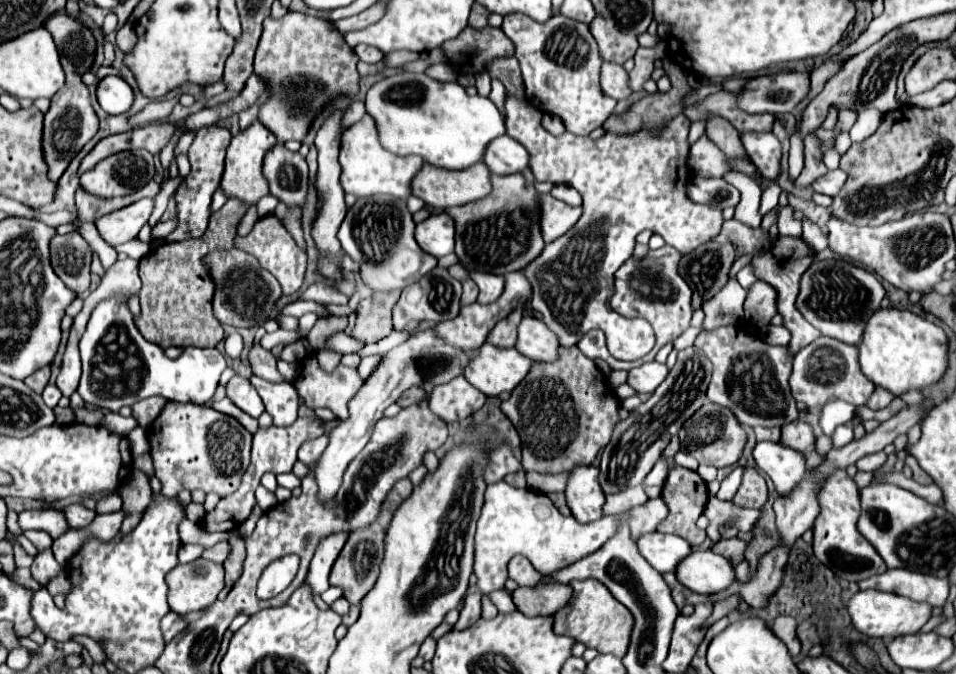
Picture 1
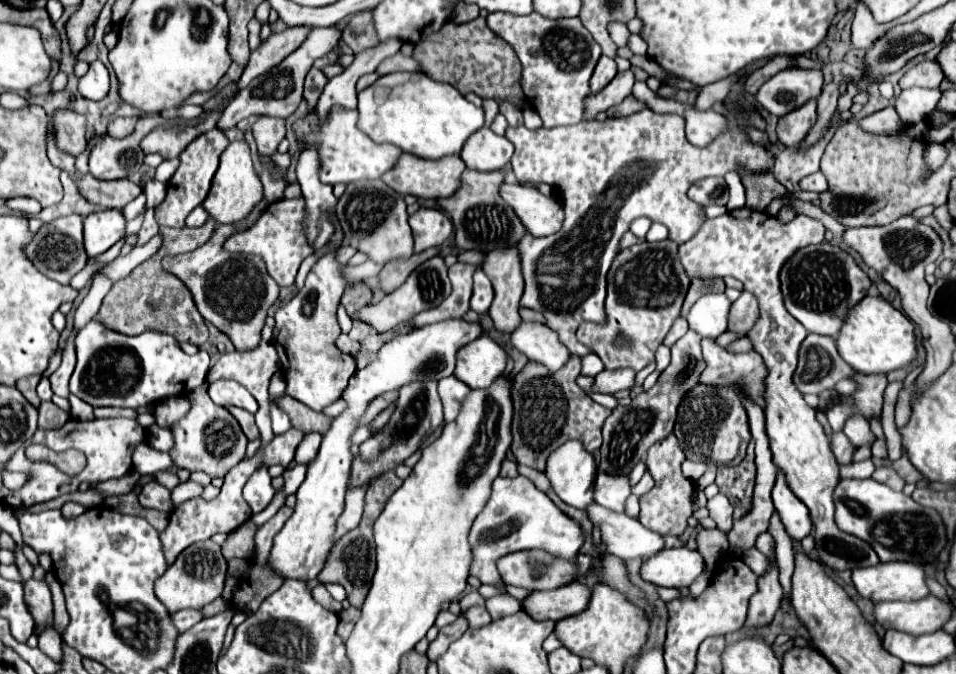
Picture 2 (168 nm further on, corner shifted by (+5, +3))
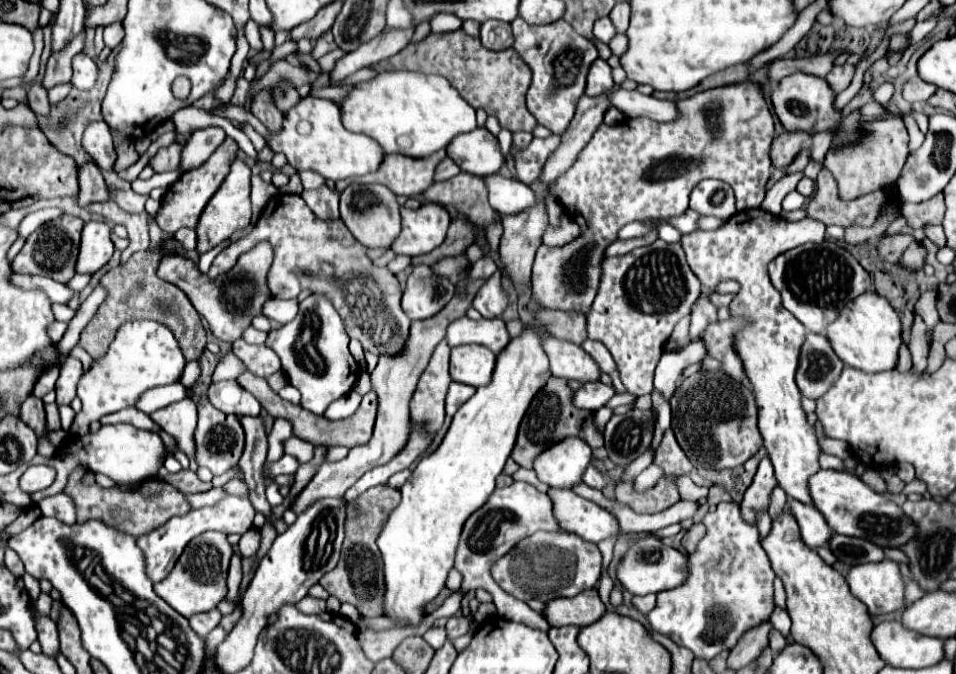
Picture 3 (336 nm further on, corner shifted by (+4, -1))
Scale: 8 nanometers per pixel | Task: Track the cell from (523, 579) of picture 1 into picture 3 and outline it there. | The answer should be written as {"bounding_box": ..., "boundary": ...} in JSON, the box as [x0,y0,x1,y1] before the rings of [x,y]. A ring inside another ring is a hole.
{"bounding_box":[491,532,601,602],"boundary":[[[537,532],[521,540],[507,556],[497,560],[491,574],[507,594],[523,602],[531,598],[549,602],[559,596],[577,596],[579,592],[593,588],[599,580],[599,570],[601,552],[597,544],[585,542],[569,532]]]}

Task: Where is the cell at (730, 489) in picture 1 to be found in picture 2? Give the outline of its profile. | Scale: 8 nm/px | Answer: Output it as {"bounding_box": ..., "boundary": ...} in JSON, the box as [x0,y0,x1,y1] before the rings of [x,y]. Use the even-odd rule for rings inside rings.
{"bounding_box":[706,494,732,532],"boundary":[[[716,494],[712,500],[708,500],[706,508],[722,532],[728,532],[732,528],[732,506],[724,494]]]}

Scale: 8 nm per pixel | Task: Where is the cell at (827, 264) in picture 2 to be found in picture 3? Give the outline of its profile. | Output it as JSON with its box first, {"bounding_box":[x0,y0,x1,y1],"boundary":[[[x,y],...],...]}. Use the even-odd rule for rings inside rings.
{"bounding_box":[769,240,871,334],"boundary":[[[833,240],[821,244],[803,244],[783,252],[769,264],[773,286],[781,292],[783,306],[815,334],[825,334],[825,328],[839,316],[839,312],[871,286],[869,274],[851,256],[847,248],[835,246]]]}

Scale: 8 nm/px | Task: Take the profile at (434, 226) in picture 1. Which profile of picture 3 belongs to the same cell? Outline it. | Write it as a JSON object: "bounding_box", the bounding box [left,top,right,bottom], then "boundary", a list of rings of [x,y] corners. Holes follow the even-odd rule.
{"bounding_box":[393,204,451,256],"boundary":[[[423,204],[417,210],[401,208],[403,230],[393,242],[395,254],[419,256],[437,248],[447,234],[451,224],[449,212],[439,204]]]}

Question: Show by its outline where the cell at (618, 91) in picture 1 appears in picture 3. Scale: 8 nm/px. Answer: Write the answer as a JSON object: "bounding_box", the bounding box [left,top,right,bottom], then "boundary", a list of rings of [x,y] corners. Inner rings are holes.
{"bounding_box":[585,58,615,96],"boundary":[[[597,58],[591,64],[591,70],[589,70],[585,94],[587,96],[599,96],[603,92],[609,92],[613,88],[613,84],[615,82],[613,82],[613,76],[611,76],[611,66],[603,58]]]}

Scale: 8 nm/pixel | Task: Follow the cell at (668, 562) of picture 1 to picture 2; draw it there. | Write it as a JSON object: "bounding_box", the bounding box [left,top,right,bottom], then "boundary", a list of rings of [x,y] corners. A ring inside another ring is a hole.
{"bounding_box":[586,502,664,560],"boundary":[[[592,502],[586,506],[586,514],[590,522],[600,528],[604,550],[622,560],[646,560],[646,556],[664,548],[664,538],[660,534],[644,528],[636,518],[630,518],[624,512],[612,512]]]}

